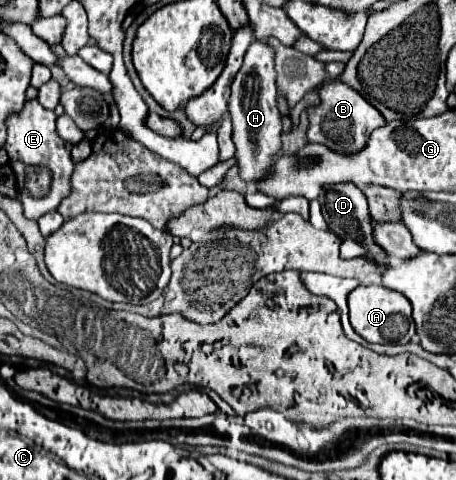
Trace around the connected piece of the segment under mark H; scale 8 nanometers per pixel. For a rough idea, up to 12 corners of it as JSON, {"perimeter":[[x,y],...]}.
{"perimeter":[[253,41],[231,83],[241,177],[281,147],[275,49]]}

